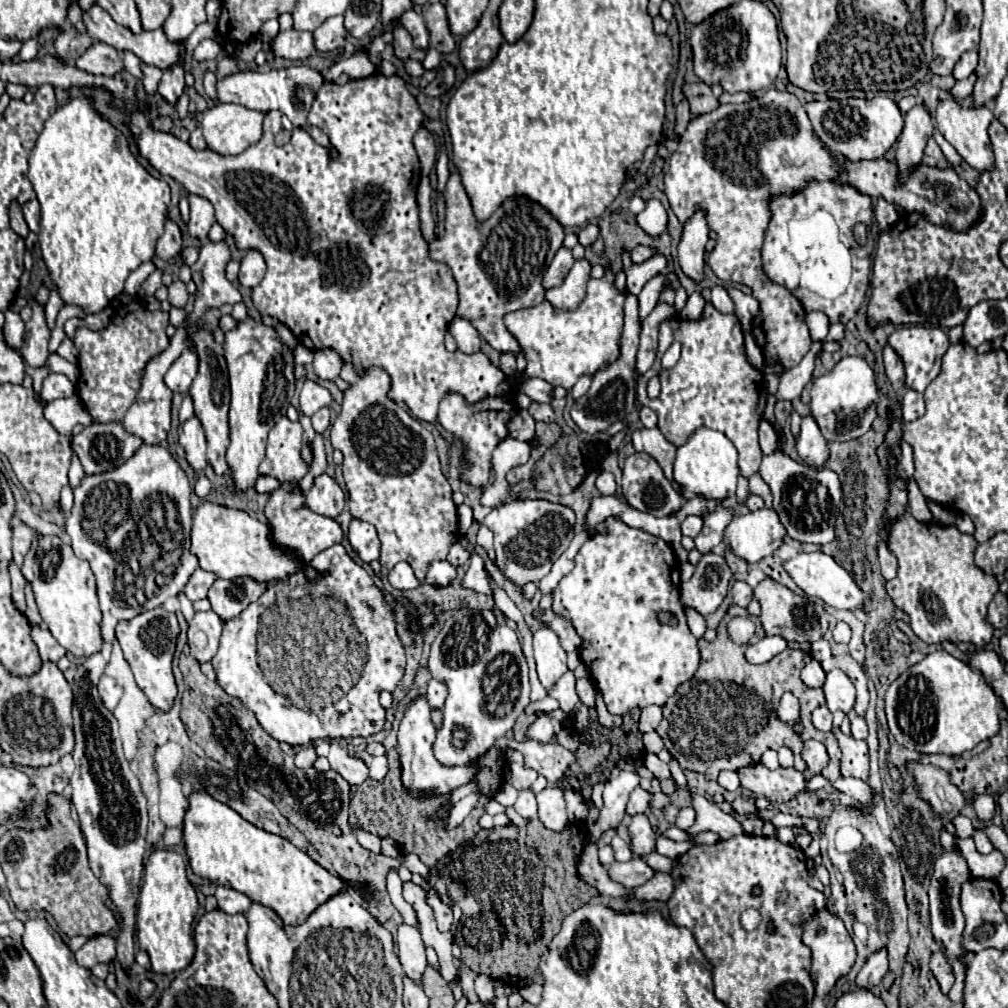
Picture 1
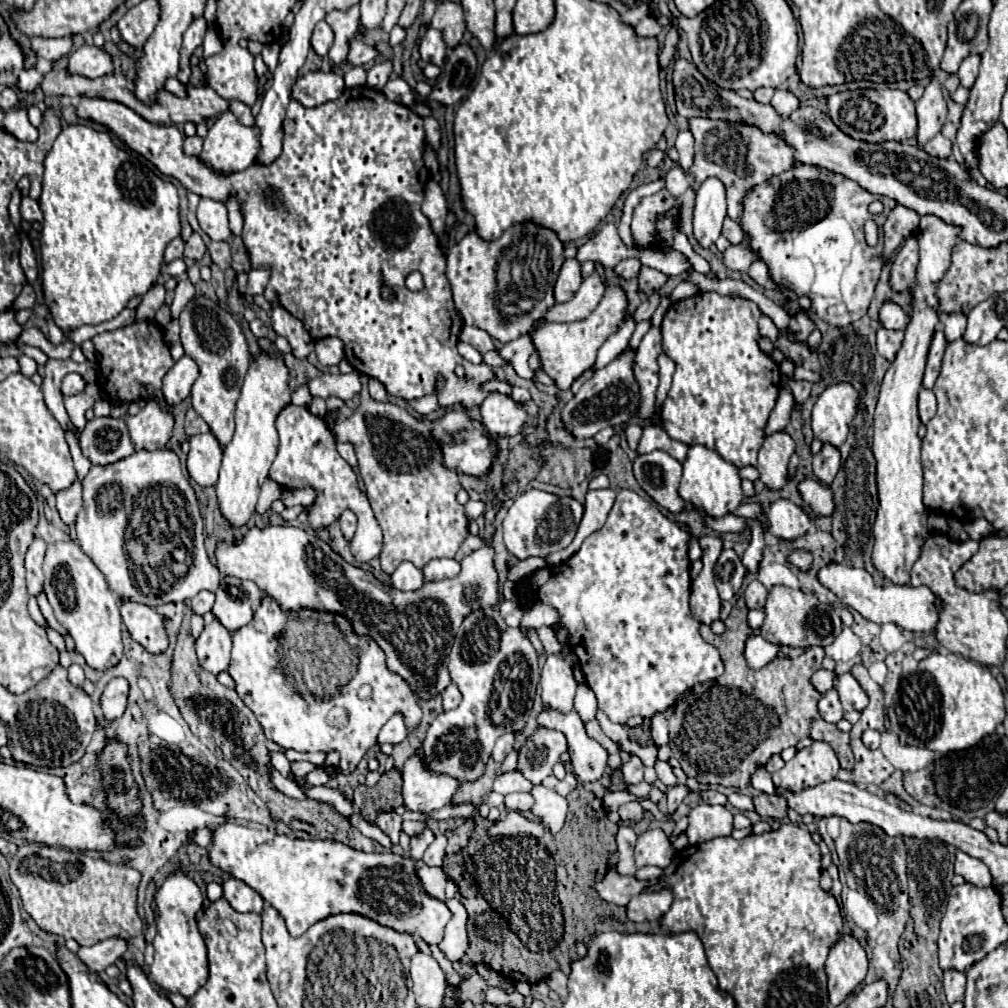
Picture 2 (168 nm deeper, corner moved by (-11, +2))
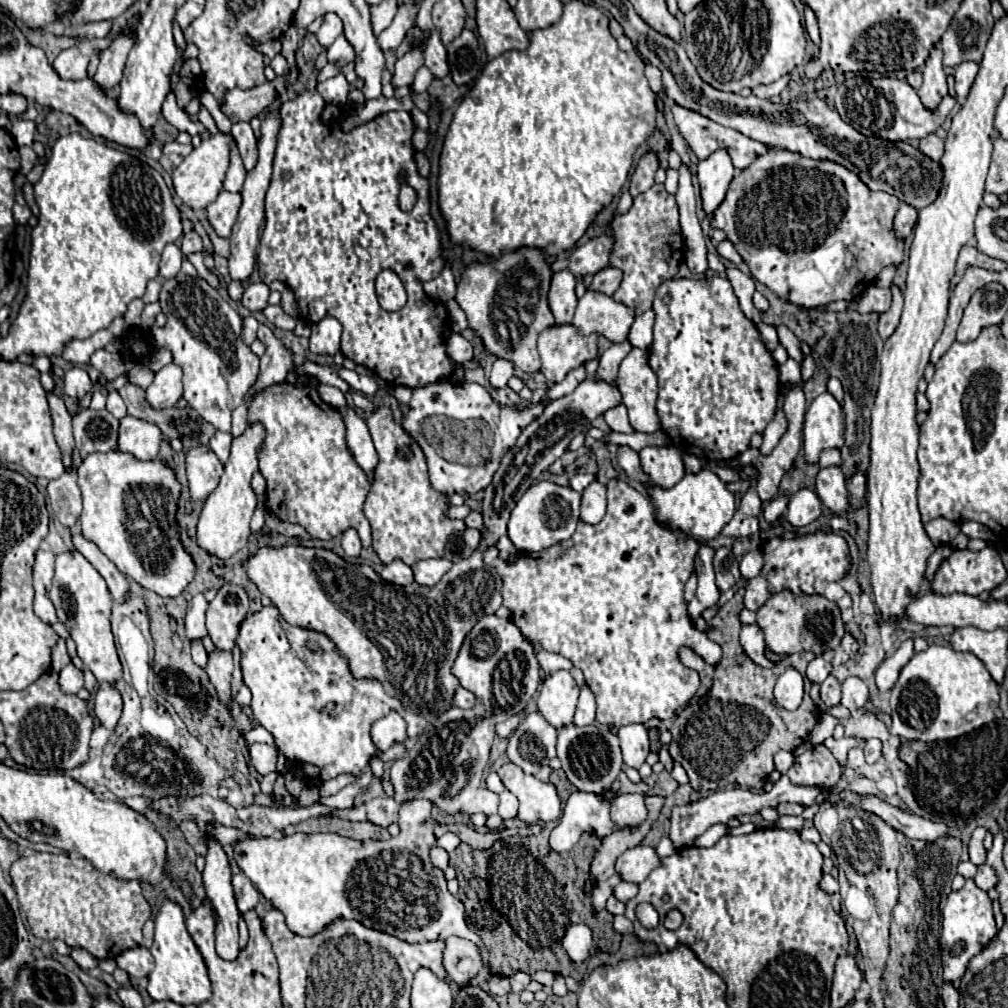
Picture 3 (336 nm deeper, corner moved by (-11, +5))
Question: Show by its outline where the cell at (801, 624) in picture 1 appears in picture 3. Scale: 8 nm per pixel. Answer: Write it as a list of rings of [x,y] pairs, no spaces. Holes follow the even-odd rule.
[[[790,591],[776,593],[758,609],[756,625],[764,633],[766,647],[778,655],[812,651],[820,657],[826,649],[836,649],[844,637],[844,623],[838,605],[822,595],[794,595]]]

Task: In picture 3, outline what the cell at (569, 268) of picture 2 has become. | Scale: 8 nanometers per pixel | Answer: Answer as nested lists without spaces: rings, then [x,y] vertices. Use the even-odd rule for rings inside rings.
[[[568,269],[558,271],[552,277],[548,303],[550,303],[550,311],[556,317],[556,325],[572,323],[572,315],[574,315],[574,309],[576,309],[574,287],[576,287],[576,277]]]

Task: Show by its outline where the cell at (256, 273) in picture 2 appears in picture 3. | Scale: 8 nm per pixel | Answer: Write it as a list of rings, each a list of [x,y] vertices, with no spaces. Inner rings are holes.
[[[252,283],[252,285],[248,285],[246,291],[244,291],[242,305],[244,305],[250,313],[264,311],[266,305],[268,305],[268,295],[270,295],[268,285],[264,285],[264,283]]]

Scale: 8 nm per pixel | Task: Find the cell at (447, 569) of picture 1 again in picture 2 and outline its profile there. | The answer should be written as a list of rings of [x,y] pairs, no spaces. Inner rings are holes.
[[[438,558],[438,560],[432,560],[430,564],[426,564],[422,568],[422,574],[424,574],[426,582],[448,580],[448,578],[458,576],[458,572],[460,572],[460,564],[452,558]]]

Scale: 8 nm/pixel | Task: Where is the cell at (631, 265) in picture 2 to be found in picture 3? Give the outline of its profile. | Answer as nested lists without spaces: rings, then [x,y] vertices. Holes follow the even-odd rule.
[[[606,267],[602,271],[598,271],[590,283],[590,291],[598,291],[598,293],[604,293],[604,295],[612,295],[618,285],[622,281],[622,271],[620,269],[612,269],[612,267]]]

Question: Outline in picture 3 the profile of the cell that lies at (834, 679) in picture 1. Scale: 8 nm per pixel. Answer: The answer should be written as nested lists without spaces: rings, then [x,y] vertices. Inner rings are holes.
[[[848,677],[842,683],[842,705],[852,713],[862,709],[868,701],[868,685],[858,677]]]

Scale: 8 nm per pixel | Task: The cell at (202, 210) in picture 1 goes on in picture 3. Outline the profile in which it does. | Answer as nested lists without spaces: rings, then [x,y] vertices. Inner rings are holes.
[[[220,191],[218,199],[206,207],[208,221],[220,237],[230,237],[230,229],[232,229],[234,221],[238,219],[240,205],[242,205],[240,193]]]

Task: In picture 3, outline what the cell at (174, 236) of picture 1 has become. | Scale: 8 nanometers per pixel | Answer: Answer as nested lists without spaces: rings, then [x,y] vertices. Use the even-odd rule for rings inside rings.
[[[170,243],[170,245],[166,245],[164,247],[164,251],[162,251],[162,261],[160,261],[160,277],[162,279],[170,279],[170,277],[176,277],[178,275],[178,271],[180,271],[180,263],[182,263],[182,251],[174,245],[174,243]]]

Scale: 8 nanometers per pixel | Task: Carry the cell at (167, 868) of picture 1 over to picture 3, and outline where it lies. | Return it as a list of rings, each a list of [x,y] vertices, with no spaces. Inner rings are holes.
[[[164,901],[160,913],[156,915],[156,931],[154,931],[154,945],[150,953],[156,961],[154,971],[148,975],[148,993],[154,1001],[174,1001],[178,1005],[200,1005],[212,997],[210,979],[206,971],[206,963],[194,945],[192,937],[184,925],[184,913],[180,905],[172,901]]]

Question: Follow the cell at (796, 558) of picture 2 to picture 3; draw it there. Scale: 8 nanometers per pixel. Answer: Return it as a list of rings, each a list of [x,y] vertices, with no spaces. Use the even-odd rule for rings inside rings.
[[[814,531],[804,537],[770,537],[760,547],[764,557],[764,567],[760,575],[764,575],[770,583],[770,593],[780,593],[784,589],[800,595],[822,595],[826,589],[826,583],[840,581],[850,571],[850,551],[844,537],[832,533],[832,531]]]

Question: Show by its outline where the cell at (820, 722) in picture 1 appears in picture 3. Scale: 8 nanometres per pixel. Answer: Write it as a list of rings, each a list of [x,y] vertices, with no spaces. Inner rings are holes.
[[[832,675],[826,677],[826,681],[820,685],[820,697],[826,703],[826,709],[840,703],[840,683],[836,681],[836,677]]]

